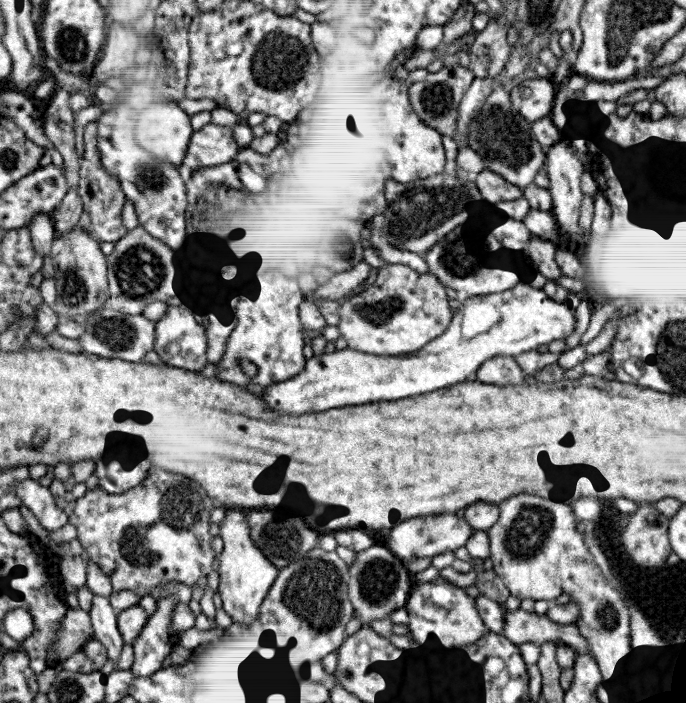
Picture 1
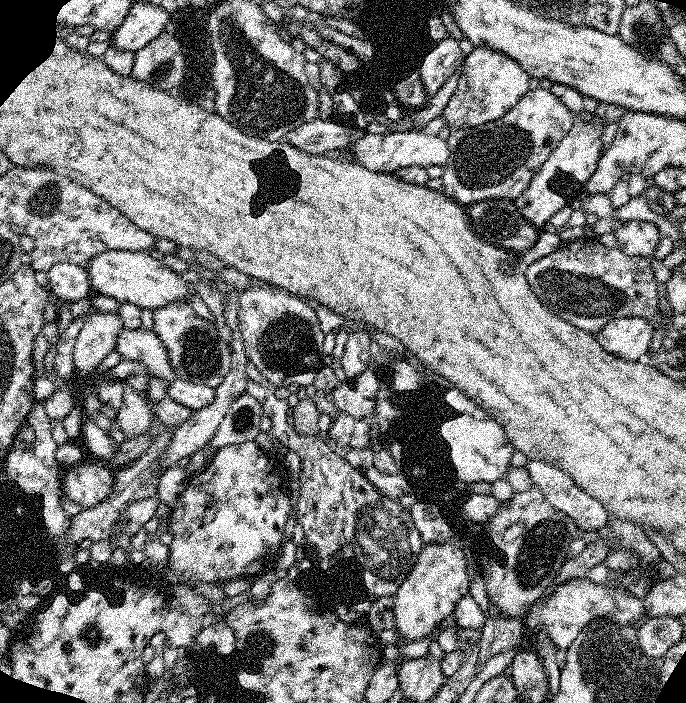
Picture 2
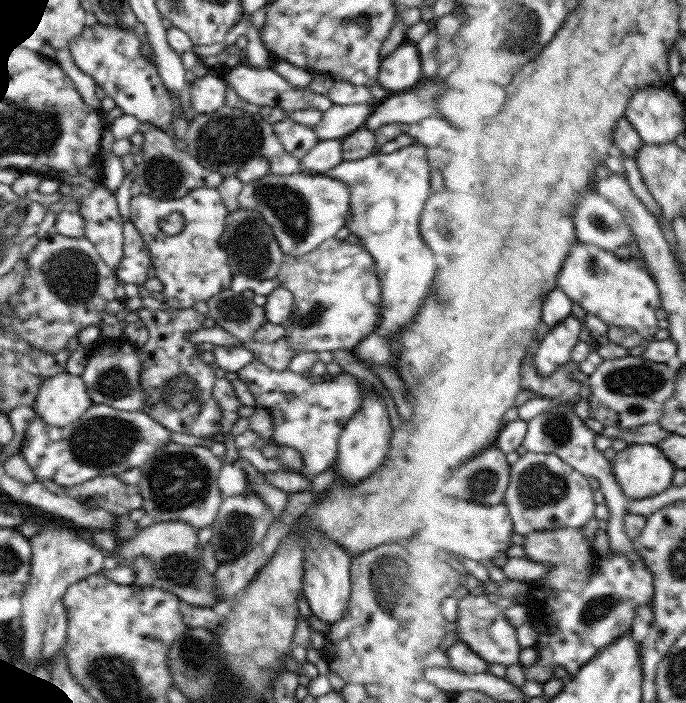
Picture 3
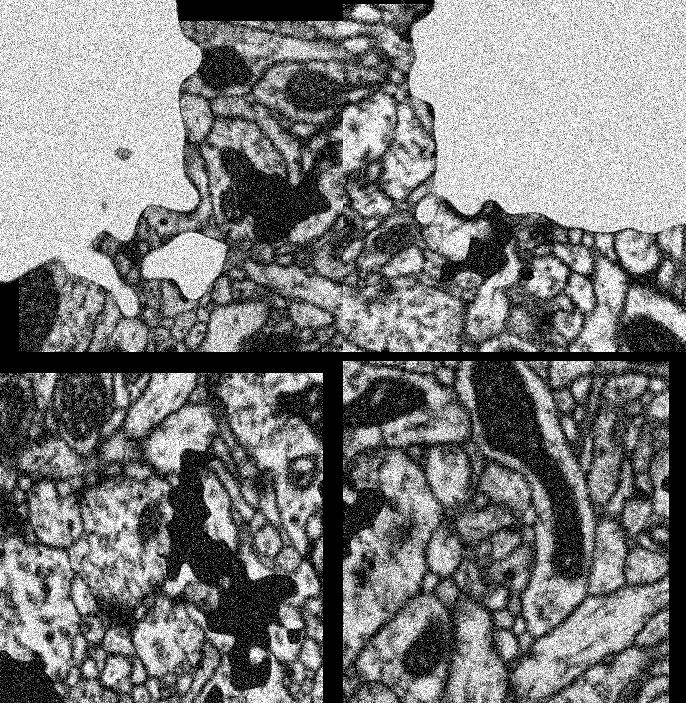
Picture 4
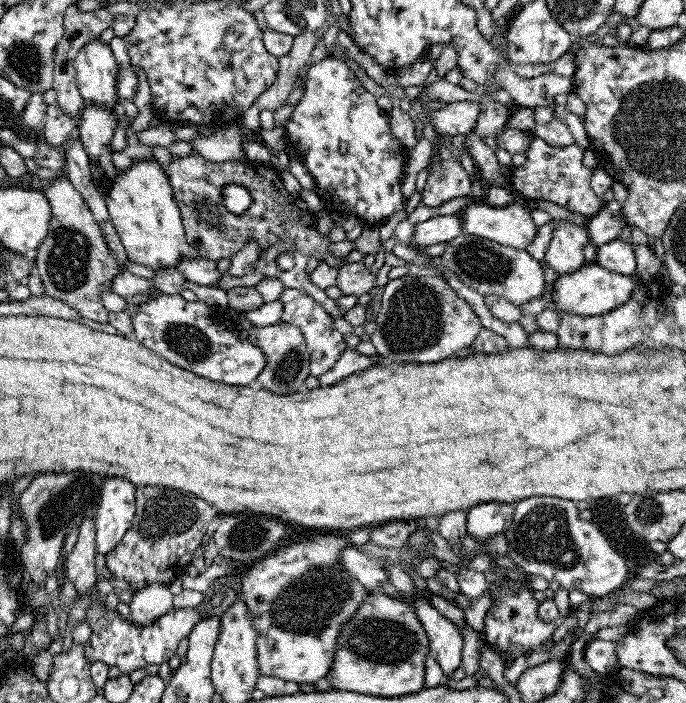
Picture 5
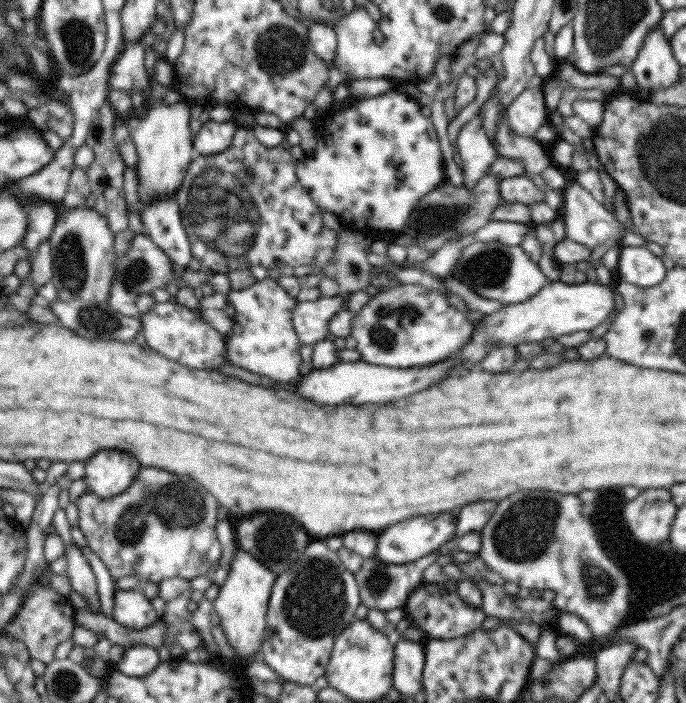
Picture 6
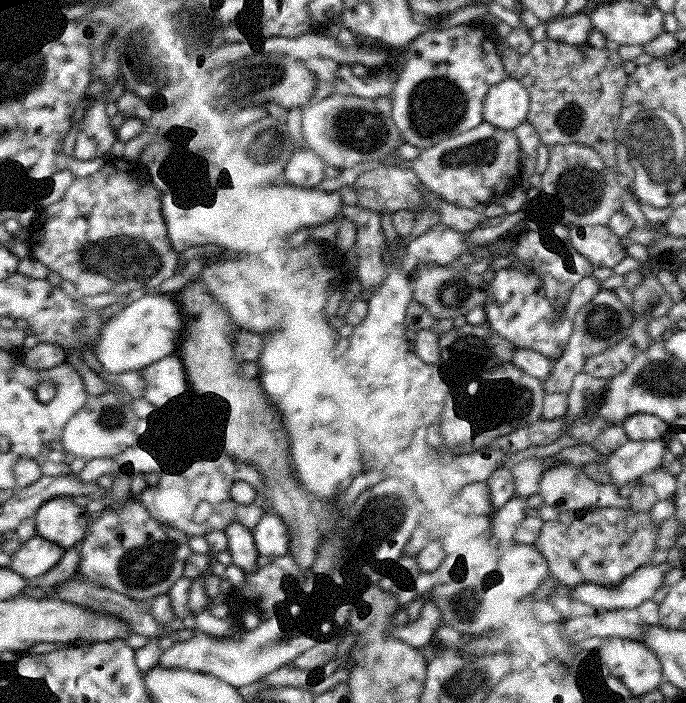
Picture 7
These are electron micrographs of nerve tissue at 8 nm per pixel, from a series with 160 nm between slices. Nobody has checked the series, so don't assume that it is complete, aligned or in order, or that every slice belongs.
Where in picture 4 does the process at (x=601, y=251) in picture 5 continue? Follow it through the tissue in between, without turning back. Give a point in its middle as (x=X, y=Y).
(x=636, y=246)

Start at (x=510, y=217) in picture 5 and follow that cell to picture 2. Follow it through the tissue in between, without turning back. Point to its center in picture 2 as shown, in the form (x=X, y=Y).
(x=142, y=347)

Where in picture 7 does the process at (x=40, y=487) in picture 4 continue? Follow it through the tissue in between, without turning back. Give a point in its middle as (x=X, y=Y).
(x=94, y=138)

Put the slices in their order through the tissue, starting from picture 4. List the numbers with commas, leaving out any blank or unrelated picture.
4, 7, 3, 1, 6, 2, 5

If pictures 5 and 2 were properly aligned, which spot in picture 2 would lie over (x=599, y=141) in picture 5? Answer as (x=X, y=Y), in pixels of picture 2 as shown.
(x=23, y=387)

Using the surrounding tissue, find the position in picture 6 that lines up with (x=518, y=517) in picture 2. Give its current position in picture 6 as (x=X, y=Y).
(x=107, y=279)

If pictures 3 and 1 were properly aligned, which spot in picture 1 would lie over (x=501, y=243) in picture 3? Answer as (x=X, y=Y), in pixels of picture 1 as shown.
(x=501, y=439)

